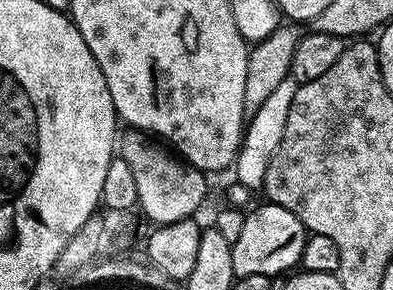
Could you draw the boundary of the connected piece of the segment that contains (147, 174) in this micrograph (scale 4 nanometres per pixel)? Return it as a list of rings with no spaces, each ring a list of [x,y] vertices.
[[[140,136],[127,140],[121,145],[121,158],[129,162],[136,179],[138,208],[153,221],[154,226],[172,224],[173,221],[188,219],[204,203],[207,195],[206,174],[195,167],[171,157],[160,144],[143,141]]]

